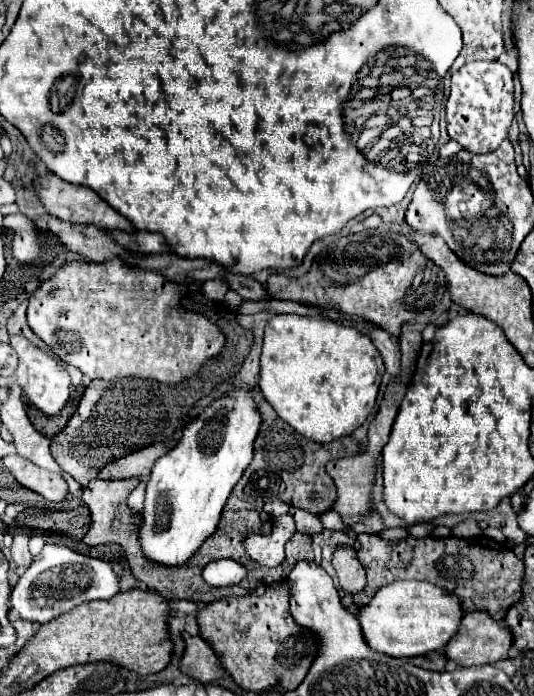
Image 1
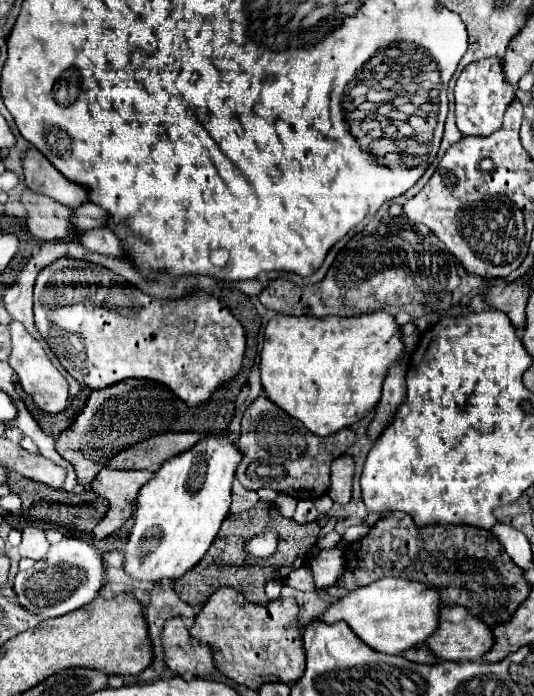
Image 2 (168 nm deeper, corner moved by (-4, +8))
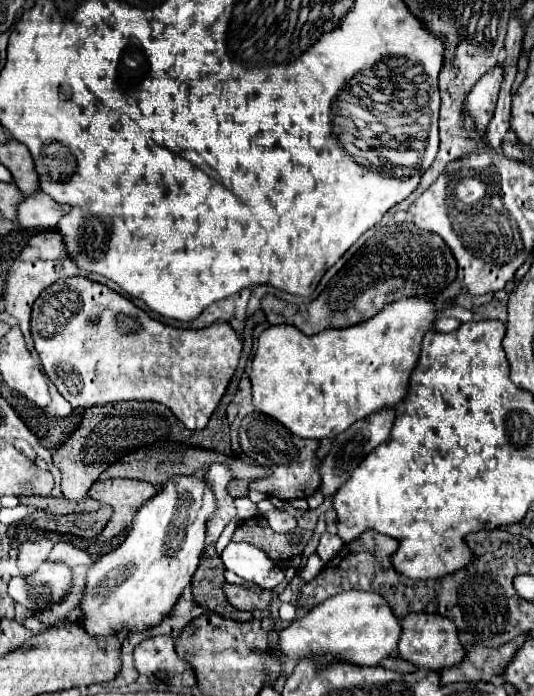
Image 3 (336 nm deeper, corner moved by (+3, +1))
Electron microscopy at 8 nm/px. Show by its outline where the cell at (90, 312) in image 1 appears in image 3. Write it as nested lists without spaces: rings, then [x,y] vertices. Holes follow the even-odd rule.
[[[57,281],[53,283],[51,287],[47,287],[37,303],[33,305],[33,313],[31,313],[31,335],[33,335],[33,341],[35,341],[35,349],[41,357],[41,365],[45,369],[45,373],[49,375],[49,379],[53,381],[53,385],[57,387],[57,391],[71,403],[73,409],[87,409],[87,407],[93,407],[93,405],[105,405],[105,403],[117,403],[117,401],[157,401],[165,407],[169,407],[173,411],[173,415],[187,427],[187,429],[203,429],[211,417],[211,413],[215,411],[215,407],[219,405],[235,369],[237,369],[237,363],[239,363],[239,357],[241,357],[241,341],[239,337],[235,335],[235,331],[231,329],[229,323],[225,321],[217,321],[205,329],[173,329],[169,325],[163,325],[159,321],[151,321],[151,317],[145,313],[145,311],[139,311],[137,307],[133,309],[103,309],[101,315],[95,315],[93,309],[71,309],[73,305],[71,303],[81,303],[77,297],[71,297],[71,295],[77,295],[77,293],[71,293],[69,289],[69,281]]]

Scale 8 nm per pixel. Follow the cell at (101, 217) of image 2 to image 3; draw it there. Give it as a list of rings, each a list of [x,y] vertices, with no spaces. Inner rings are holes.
[[[35,191],[33,195],[25,197],[23,203],[17,205],[15,219],[23,229],[41,231],[41,229],[55,229],[55,225],[65,213],[69,213],[67,205],[55,203],[43,191]]]

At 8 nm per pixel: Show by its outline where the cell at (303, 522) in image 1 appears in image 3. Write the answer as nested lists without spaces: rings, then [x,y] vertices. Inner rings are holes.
[[[269,511],[265,513],[267,521],[269,521],[269,527],[277,533],[291,533],[297,529],[297,521],[293,515],[289,513],[283,513],[283,511]]]

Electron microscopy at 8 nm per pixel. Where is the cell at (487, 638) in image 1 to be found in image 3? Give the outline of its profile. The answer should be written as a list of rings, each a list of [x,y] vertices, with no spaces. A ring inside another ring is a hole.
[[[409,613],[401,619],[401,639],[397,645],[397,655],[413,663],[415,667],[427,671],[441,671],[445,667],[457,665],[465,657],[465,651],[459,643],[455,625],[447,617],[431,613]]]

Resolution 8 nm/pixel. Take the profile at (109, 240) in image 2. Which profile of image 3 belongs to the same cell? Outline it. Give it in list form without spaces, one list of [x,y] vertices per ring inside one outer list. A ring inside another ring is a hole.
[[[55,229],[41,231],[41,233],[33,235],[33,237],[29,237],[27,245],[39,249],[41,259],[55,261],[55,259],[65,259],[67,257],[65,249],[63,249],[63,243],[61,243],[61,235]]]

